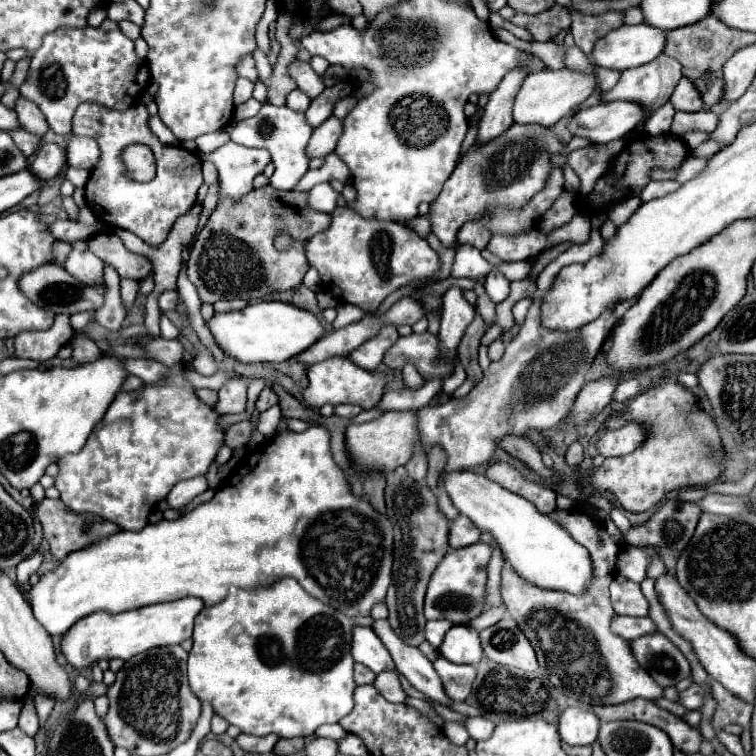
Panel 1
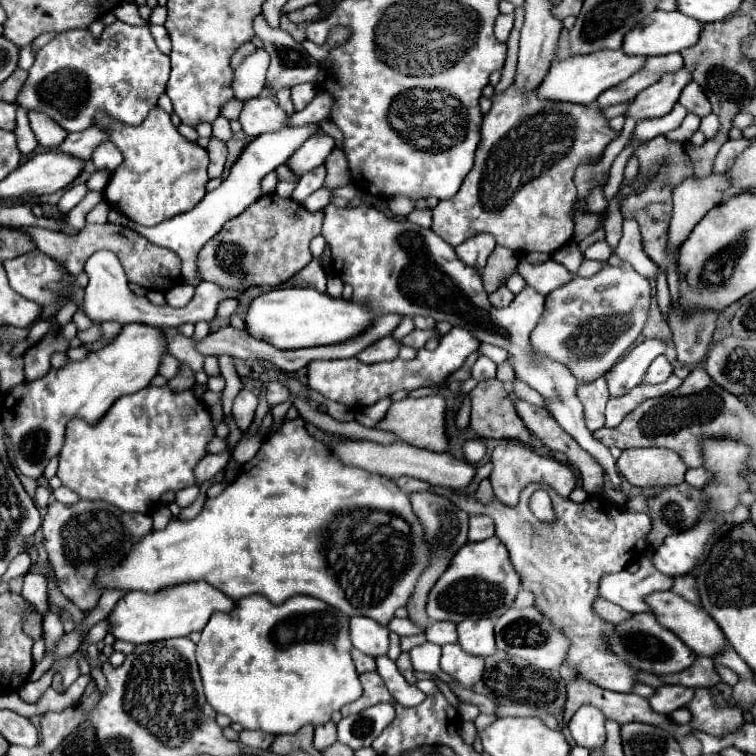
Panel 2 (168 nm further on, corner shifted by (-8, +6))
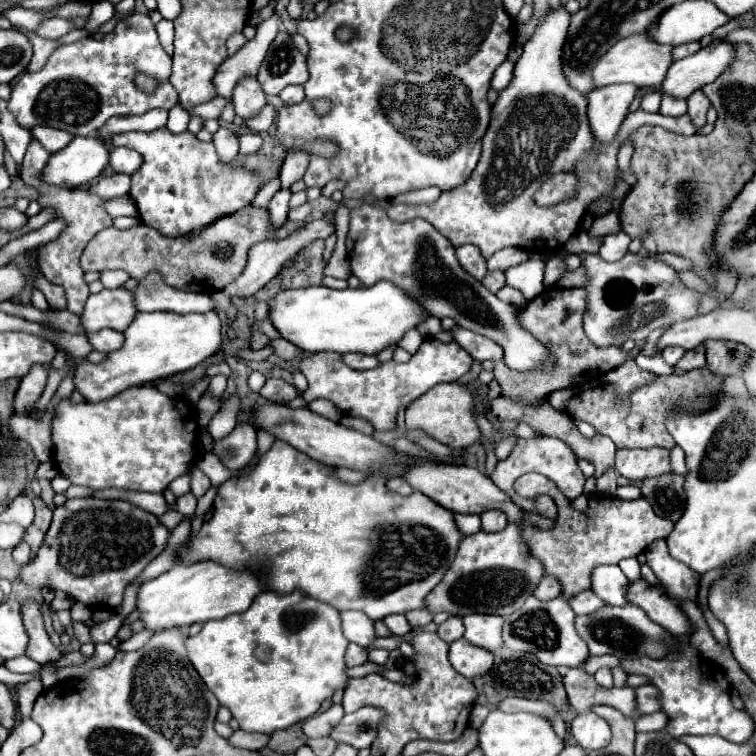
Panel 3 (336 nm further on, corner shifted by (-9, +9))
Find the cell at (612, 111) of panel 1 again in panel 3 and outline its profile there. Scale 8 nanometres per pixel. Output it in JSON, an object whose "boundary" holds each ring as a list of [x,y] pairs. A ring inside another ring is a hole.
{"boundary":[[[716,40],[706,48],[700,48],[696,54],[686,56],[674,62],[660,84],[660,92],[674,98],[688,98],[694,90],[716,80],[724,68],[732,62],[734,50],[732,44]]]}

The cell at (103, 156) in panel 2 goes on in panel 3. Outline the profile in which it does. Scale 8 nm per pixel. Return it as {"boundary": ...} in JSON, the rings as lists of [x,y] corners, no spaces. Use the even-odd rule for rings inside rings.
{"boundary":[[[118,146],[110,148],[110,162],[108,162],[108,166],[112,166],[114,172],[132,174],[140,164],[142,164],[140,154],[136,154],[134,150],[130,150],[130,148],[118,148]]]}

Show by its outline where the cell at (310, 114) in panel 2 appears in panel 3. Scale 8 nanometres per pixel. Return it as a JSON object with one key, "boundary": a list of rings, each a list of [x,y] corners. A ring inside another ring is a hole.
{"boundary":[[[264,106],[264,112],[256,118],[256,120],[248,120],[246,126],[252,130],[252,132],[262,132],[262,130],[268,130],[276,120],[276,108],[274,106]]]}

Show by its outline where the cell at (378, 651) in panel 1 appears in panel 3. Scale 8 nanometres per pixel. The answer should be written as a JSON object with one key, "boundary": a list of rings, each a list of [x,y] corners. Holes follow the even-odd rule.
{"boundary":[[[342,612],[342,630],[350,642],[362,648],[368,648],[376,640],[374,622],[362,612]]]}

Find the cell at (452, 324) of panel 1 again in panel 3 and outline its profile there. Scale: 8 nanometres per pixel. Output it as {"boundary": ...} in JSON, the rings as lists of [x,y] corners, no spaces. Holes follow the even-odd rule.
{"boundary":[[[436,338],[424,340],[418,352],[410,358],[410,362],[400,364],[388,360],[372,370],[352,370],[344,364],[342,354],[338,352],[316,352],[306,354],[300,362],[300,372],[310,384],[302,396],[306,402],[312,402],[316,398],[328,398],[344,414],[366,418],[374,424],[376,430],[392,430],[396,426],[396,414],[402,404],[414,402],[418,396],[422,396],[440,382],[458,380],[470,370],[470,364],[472,356],[458,342],[446,344]]]}

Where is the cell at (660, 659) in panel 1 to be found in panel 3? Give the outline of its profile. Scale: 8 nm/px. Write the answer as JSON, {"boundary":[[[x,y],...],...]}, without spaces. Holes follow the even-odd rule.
{"boundary":[[[634,604],[604,606],[602,612],[596,612],[592,616],[576,616],[576,630],[580,632],[580,638],[588,644],[590,654],[594,656],[612,654],[624,660],[640,656],[664,658],[676,648],[676,638],[666,628],[660,628],[660,624],[652,622],[646,612]]]}

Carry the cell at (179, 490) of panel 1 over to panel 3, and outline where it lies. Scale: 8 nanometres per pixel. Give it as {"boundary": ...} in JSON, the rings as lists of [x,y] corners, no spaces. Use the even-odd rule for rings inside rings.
{"boundary":[[[230,398],[226,404],[222,404],[220,412],[212,418],[212,424],[208,426],[208,432],[212,434],[212,438],[218,442],[222,438],[226,438],[232,428],[236,426],[236,410],[240,406],[238,398]]]}

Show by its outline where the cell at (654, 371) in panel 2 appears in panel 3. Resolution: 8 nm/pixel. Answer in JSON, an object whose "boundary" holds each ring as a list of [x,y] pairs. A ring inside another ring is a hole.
{"boundary":[[[670,346],[670,348],[664,348],[664,352],[662,352],[662,358],[664,358],[664,362],[666,362],[668,366],[676,366],[676,362],[682,358],[682,354],[684,354],[684,352],[686,352],[684,348]]]}

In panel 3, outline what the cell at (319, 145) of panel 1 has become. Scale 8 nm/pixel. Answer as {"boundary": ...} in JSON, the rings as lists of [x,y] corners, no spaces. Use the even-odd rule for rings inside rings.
{"boundary":[[[286,152],[280,168],[282,188],[290,188],[292,182],[300,180],[308,168],[308,162],[310,162],[310,156],[304,152]]]}

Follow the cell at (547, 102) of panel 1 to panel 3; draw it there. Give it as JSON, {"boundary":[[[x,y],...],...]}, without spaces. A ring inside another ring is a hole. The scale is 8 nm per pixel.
{"boundary":[[[640,34],[640,36],[630,36],[630,38],[624,38],[620,42],[616,42],[592,68],[592,80],[594,80],[594,88],[602,88],[602,86],[608,86],[608,84],[634,84],[634,86],[658,86],[670,64],[672,64],[672,58],[670,58],[670,50],[668,46],[662,46],[662,44],[656,44],[652,40],[648,40],[646,34]]]}

